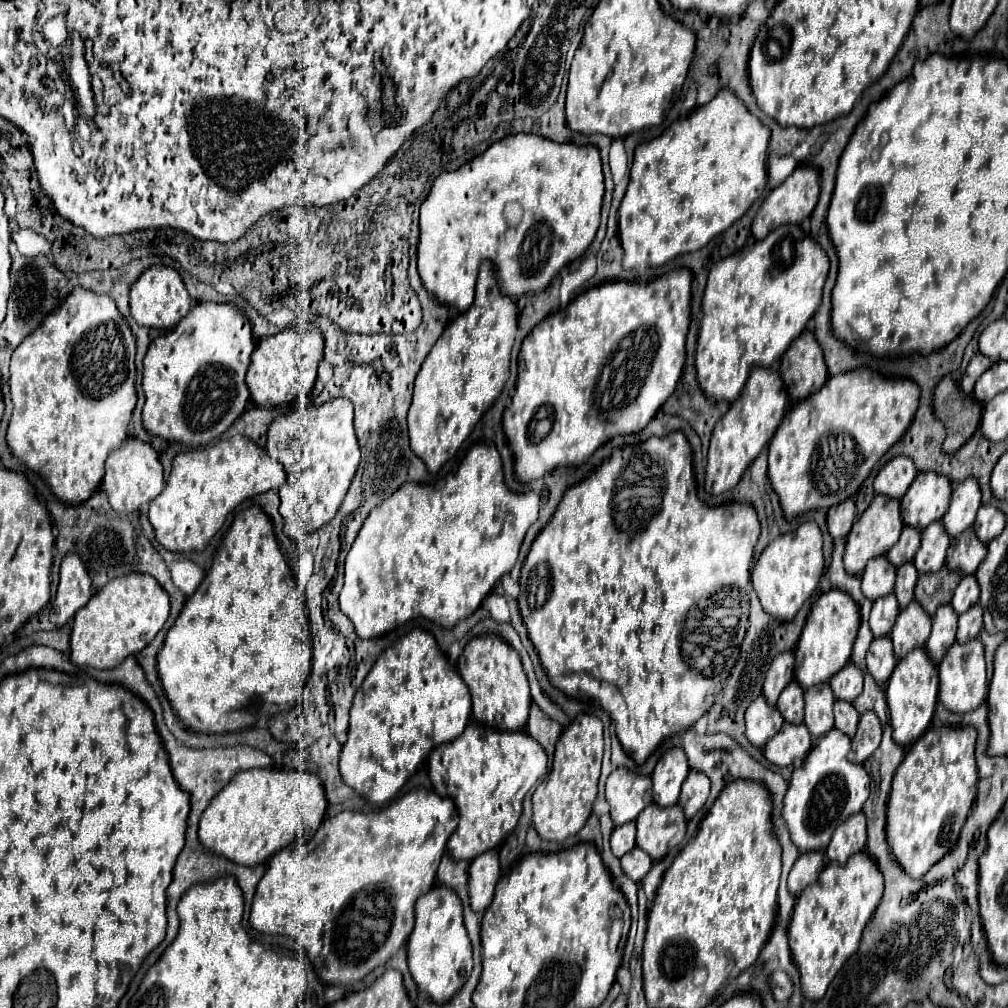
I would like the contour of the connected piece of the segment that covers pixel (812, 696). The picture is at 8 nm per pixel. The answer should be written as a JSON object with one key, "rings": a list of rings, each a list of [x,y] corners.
{"rings":[[[819,683],[805,689],[805,725],[813,737],[833,729],[833,691],[829,683]]]}

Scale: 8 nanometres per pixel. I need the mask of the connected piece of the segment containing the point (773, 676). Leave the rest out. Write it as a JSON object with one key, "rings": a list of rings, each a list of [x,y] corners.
{"rings":[[[783,651],[781,655],[777,655],[777,659],[773,659],[763,683],[763,695],[765,699],[769,699],[769,703],[775,705],[781,691],[789,685],[789,681],[793,681],[793,661],[793,651]]]}

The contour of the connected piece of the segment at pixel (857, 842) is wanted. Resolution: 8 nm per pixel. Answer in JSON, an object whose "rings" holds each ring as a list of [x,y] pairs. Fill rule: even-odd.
{"rings":[[[857,813],[851,815],[845,823],[841,823],[825,851],[829,861],[835,863],[847,863],[851,855],[857,851],[865,849],[865,839],[867,839],[867,829],[865,829],[865,815]]]}

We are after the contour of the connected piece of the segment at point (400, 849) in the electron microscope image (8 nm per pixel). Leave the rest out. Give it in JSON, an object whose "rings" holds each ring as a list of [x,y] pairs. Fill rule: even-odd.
{"rings":[[[413,789],[375,813],[341,811],[325,819],[307,845],[289,845],[269,859],[251,907],[253,927],[261,933],[293,937],[307,951],[315,973],[327,985],[359,981],[407,943],[415,923],[415,903],[433,887],[445,843],[455,827],[457,807],[453,799],[427,789]]]}

